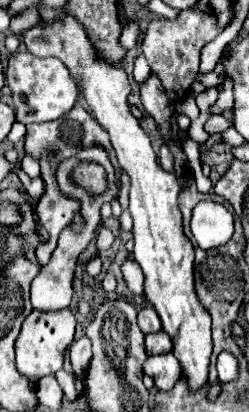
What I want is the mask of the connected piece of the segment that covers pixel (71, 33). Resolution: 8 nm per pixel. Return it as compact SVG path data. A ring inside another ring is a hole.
M62 17L52 25L40 23L40 27L24 33L22 41L32 55L58 57L72 71L88 111L92 111L94 119L108 131L118 161L130 175L130 215L134 219L132 235L136 241L134 259L146 277L144 295L160 315L162 331L168 333L174 343L172 353L180 361L188 389L196 393L208 381L212 335L210 313L198 301L194 291L194 247L182 231L182 213L178 209L180 185L176 173L168 173L160 167L148 135L142 131L138 119L130 113L130 83L124 69L102 63L102 59L96 55L96 49L88 43L84 27L70 17Z

